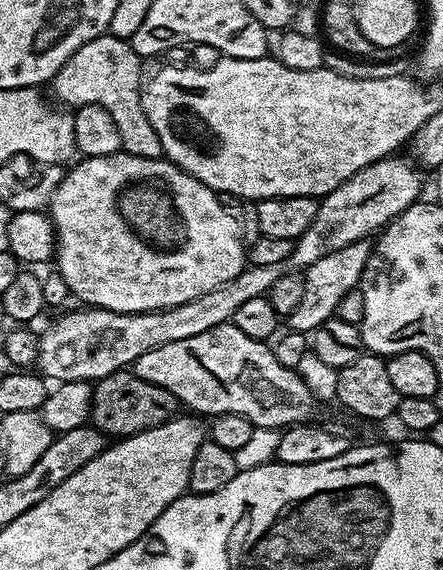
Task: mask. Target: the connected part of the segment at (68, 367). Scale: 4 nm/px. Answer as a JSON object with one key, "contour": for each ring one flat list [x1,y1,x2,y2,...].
{"contour":[[395,154,369,164,321,197,312,226,296,241,285,264,250,264,243,267,234,280,224,282,224,286,216,286,216,290,208,290,208,294,200,294,200,298,192,298,192,302,155,312,109,312,107,308,86,306,81,309,83,312,60,317,46,333,41,333,38,341,37,367,41,375,54,382,97,382,113,372,129,369,140,354,148,354,148,350,156,350,156,346,168,346,168,342,180,342,180,338,204,334,204,330,212,330,212,326,231,323,242,303,266,296,272,282,288,269,304,270,312,266,312,262,320,262,324,254,344,250,344,246,352,246,357,240,381,233,391,220,421,197,418,195,422,192,423,169,413,159,401,160,400,157]]}

